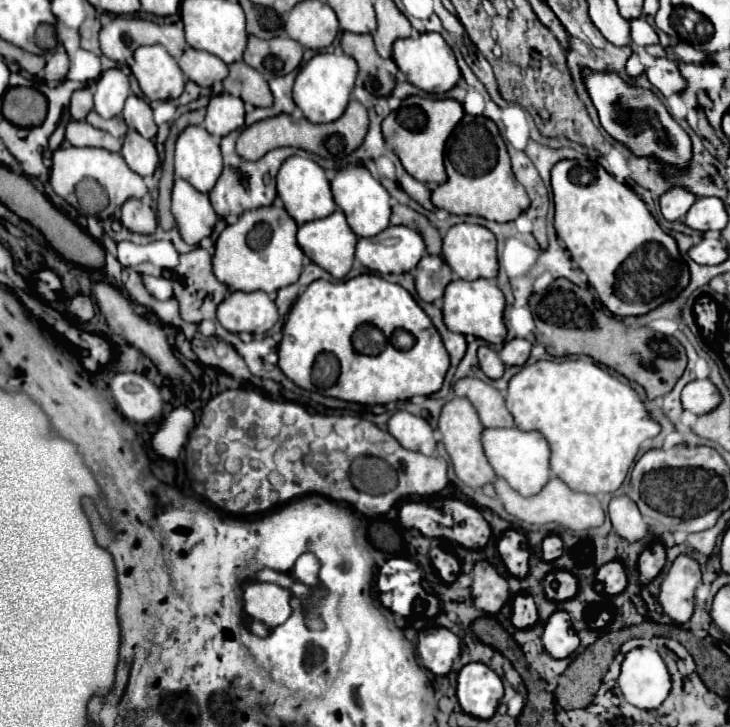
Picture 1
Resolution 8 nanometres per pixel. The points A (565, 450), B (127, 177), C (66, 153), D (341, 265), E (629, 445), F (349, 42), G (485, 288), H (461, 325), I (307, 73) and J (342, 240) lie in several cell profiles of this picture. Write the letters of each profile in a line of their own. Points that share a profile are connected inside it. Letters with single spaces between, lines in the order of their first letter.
A E
B C
D J
F
G H
I

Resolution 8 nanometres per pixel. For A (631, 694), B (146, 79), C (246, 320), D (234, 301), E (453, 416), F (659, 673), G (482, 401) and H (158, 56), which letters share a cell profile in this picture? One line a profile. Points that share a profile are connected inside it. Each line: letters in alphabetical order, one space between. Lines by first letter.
A F
B H
C D
E
G

